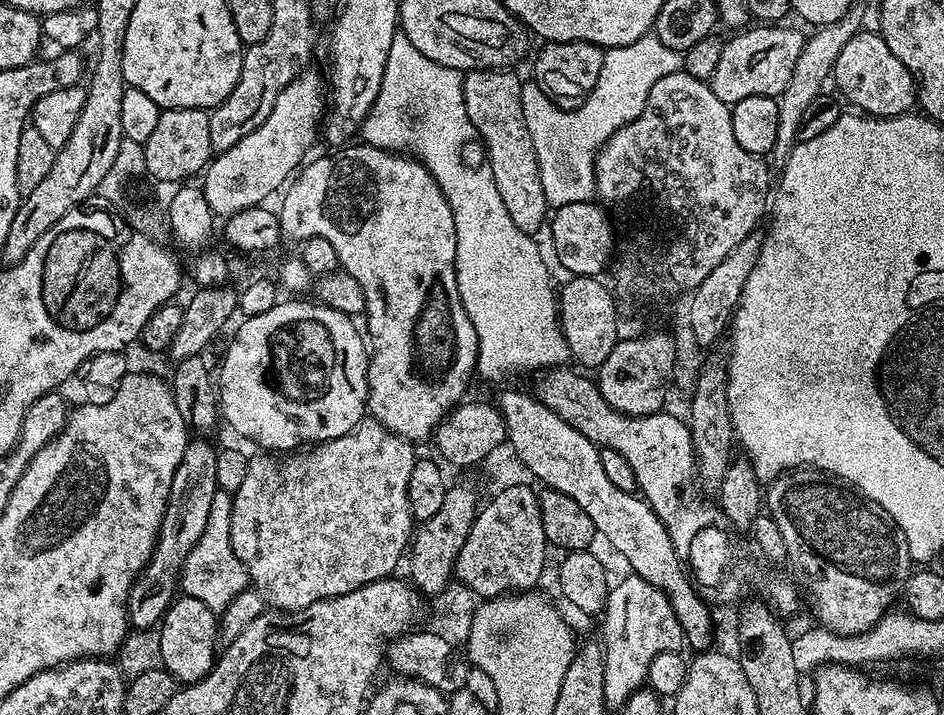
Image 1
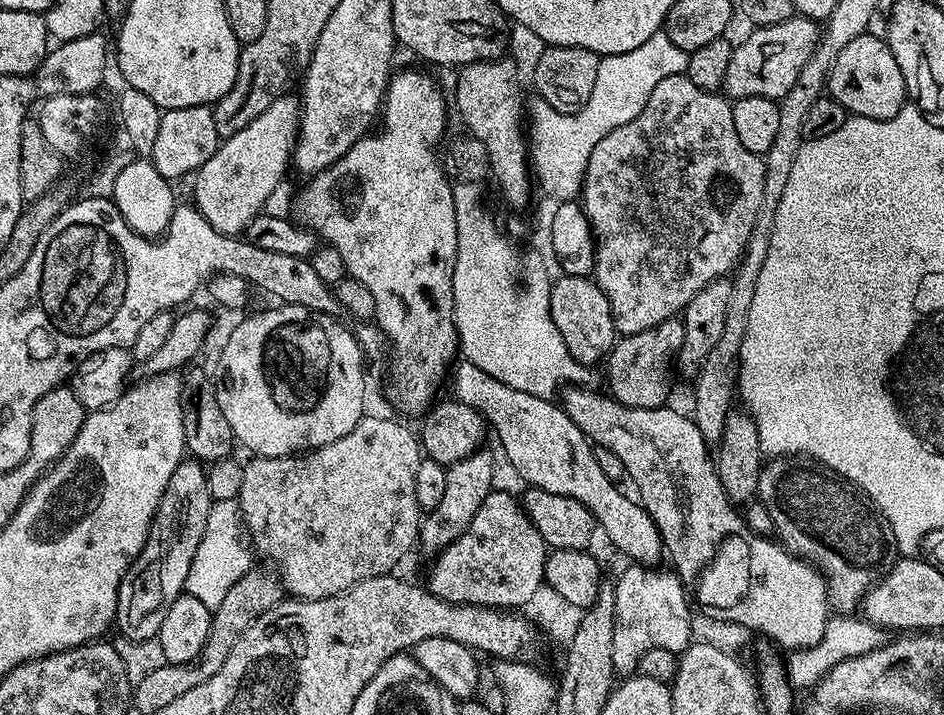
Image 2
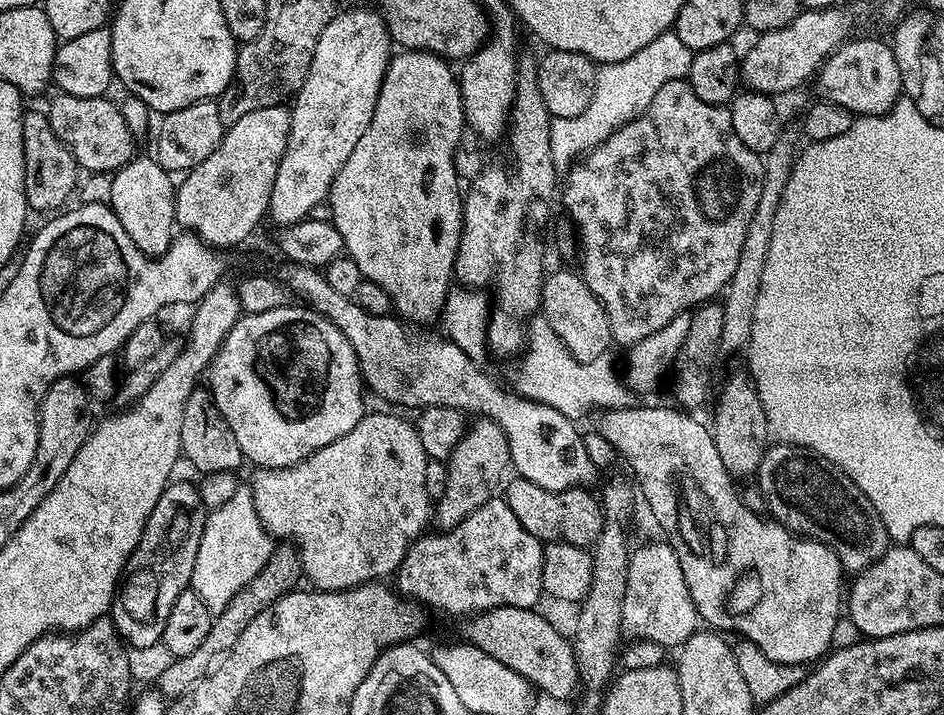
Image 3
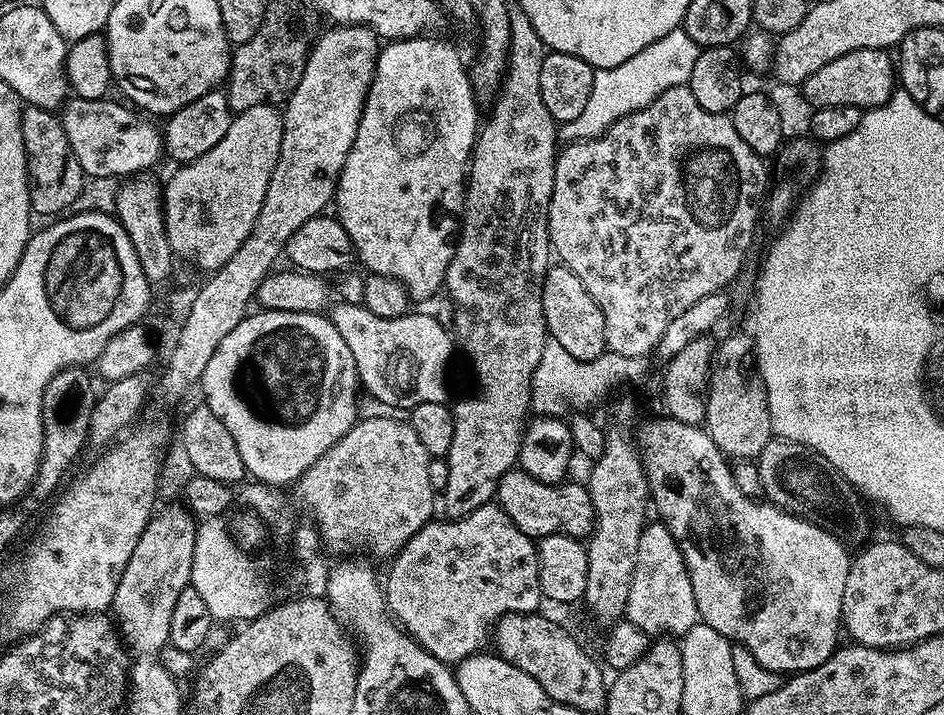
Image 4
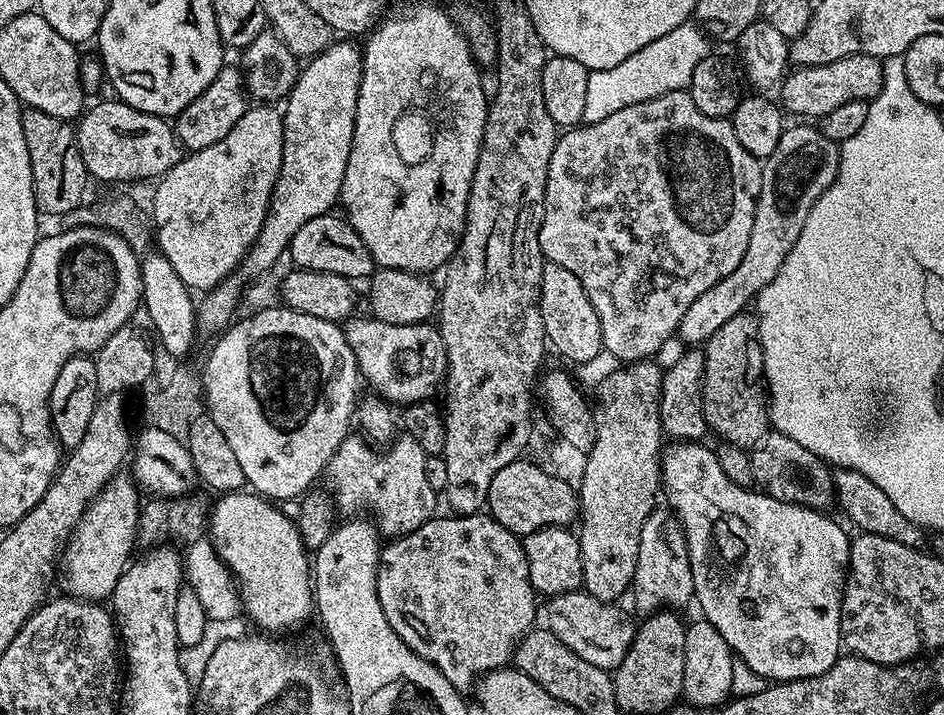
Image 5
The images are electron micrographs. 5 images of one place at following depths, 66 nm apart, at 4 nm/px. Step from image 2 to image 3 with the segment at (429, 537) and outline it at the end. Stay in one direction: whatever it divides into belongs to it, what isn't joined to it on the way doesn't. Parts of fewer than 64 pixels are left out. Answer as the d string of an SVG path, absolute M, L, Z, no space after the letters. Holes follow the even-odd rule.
M476 418L467 425L464 437L458 442L458 446L448 457L448 477L446 478L446 494L442 494L440 500L434 504L434 520L441 524L441 529L447 530L458 526L482 502L493 499L505 479L504 471L509 471L512 459L510 458L510 446L506 440L506 434L493 420Z

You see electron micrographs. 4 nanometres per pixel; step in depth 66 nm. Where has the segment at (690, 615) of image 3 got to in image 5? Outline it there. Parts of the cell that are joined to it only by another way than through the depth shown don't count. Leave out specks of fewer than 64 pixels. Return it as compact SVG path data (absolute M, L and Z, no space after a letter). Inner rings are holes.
M668 510L651 512L642 526L642 538L638 538L638 566L630 596L636 599L636 608L643 614L657 610L681 610L694 596L694 578L690 570L690 558L680 521Z

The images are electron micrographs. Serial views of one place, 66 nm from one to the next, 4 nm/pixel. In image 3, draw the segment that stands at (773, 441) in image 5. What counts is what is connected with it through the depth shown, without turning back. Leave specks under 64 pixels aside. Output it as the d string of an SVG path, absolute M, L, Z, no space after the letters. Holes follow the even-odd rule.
M773 443L760 463L758 486L768 503L768 516L777 520L789 532L826 545L834 552L845 573L863 572L875 560L882 559L890 547L886 526L878 510L874 510L870 498L866 498L864 491L840 467L816 452L797 448L795 444Z

